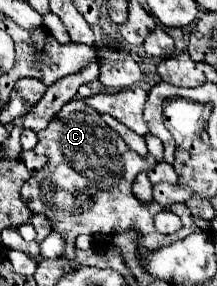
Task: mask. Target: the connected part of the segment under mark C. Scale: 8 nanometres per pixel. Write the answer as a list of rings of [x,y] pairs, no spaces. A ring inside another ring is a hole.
[[[83,100],[67,102],[49,122],[49,126],[37,134],[37,138],[39,140],[33,152],[45,154],[49,158],[49,164],[25,182],[25,186],[21,188],[21,200],[33,214],[45,214],[45,218],[49,218],[53,226],[53,232],[65,236],[65,250],[61,252],[61,258],[69,258],[69,262],[73,262],[73,242],[79,234],[117,234],[135,228],[141,232],[141,246],[169,246],[193,232],[201,232],[193,224],[191,212],[185,204],[169,206],[169,210],[181,218],[181,230],[167,236],[155,228],[153,218],[163,210],[163,206],[159,206],[157,202],[139,202],[131,192],[131,184],[139,172],[151,170],[157,160],[151,154],[143,158],[133,152],[123,142],[123,138],[103,122],[99,112],[87,106]]]

